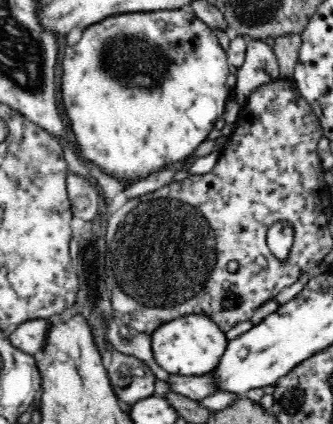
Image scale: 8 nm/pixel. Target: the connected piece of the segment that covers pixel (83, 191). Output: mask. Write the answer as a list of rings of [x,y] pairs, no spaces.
[[[70,170],[66,181],[72,215],[86,222],[94,220],[100,208],[99,196],[95,188],[85,178]]]

